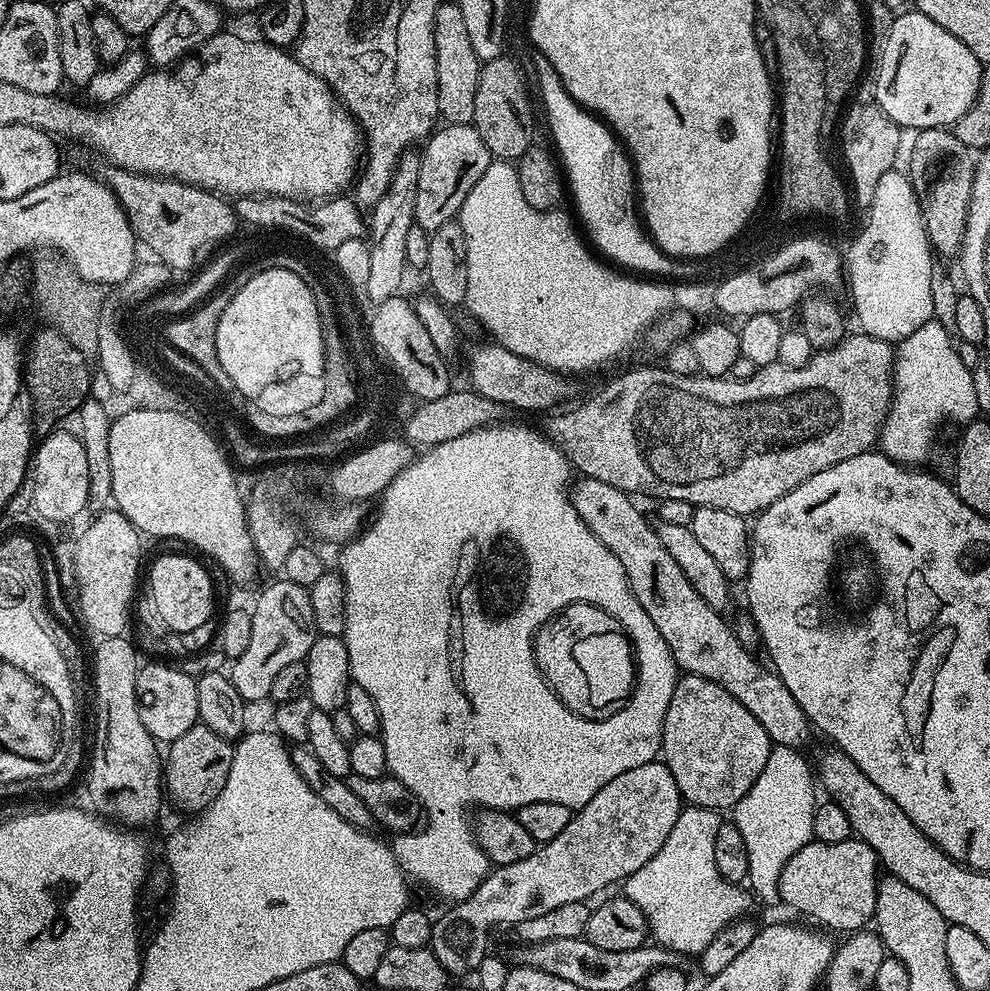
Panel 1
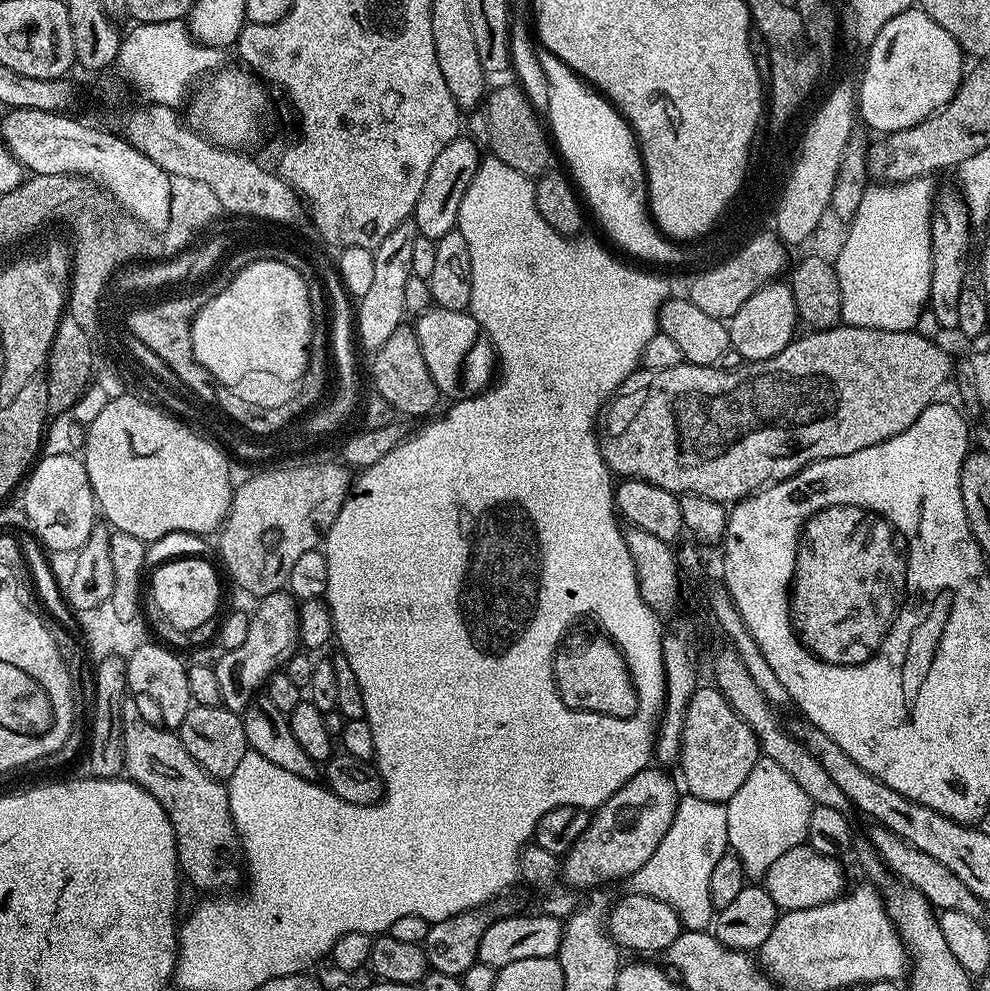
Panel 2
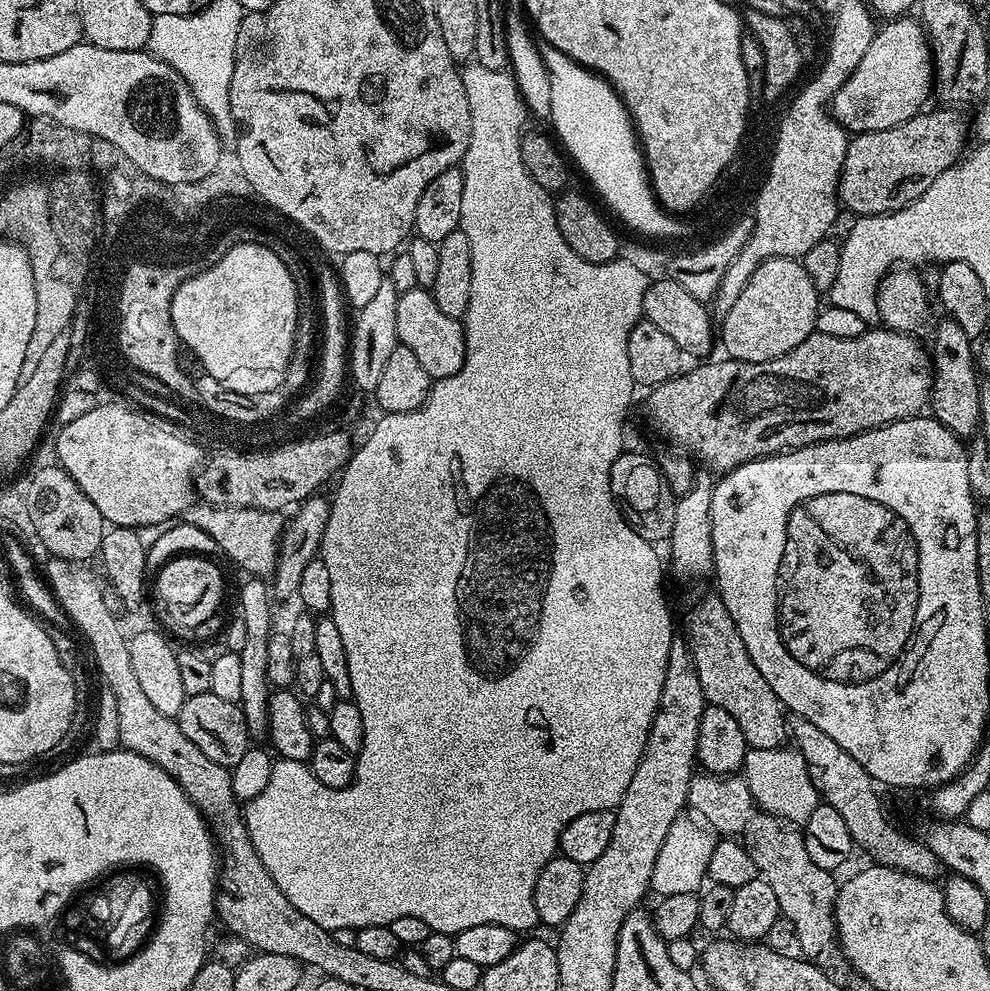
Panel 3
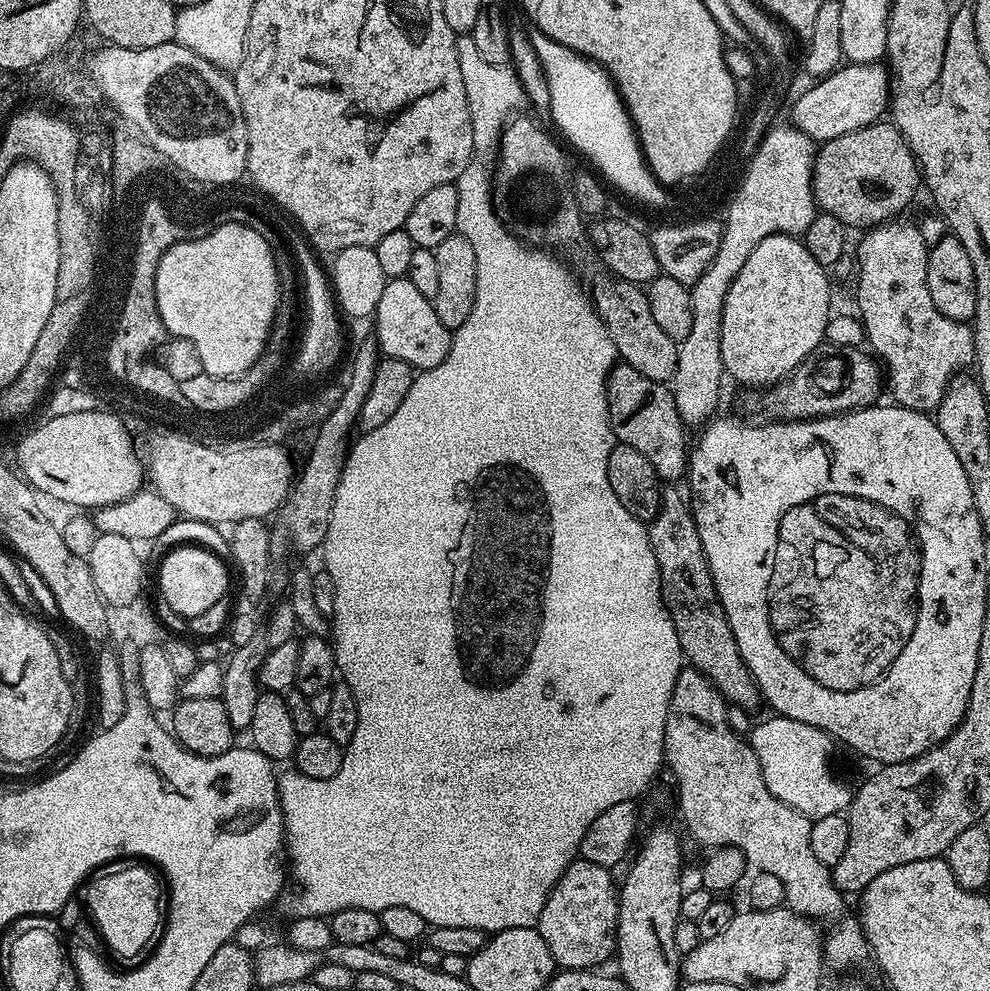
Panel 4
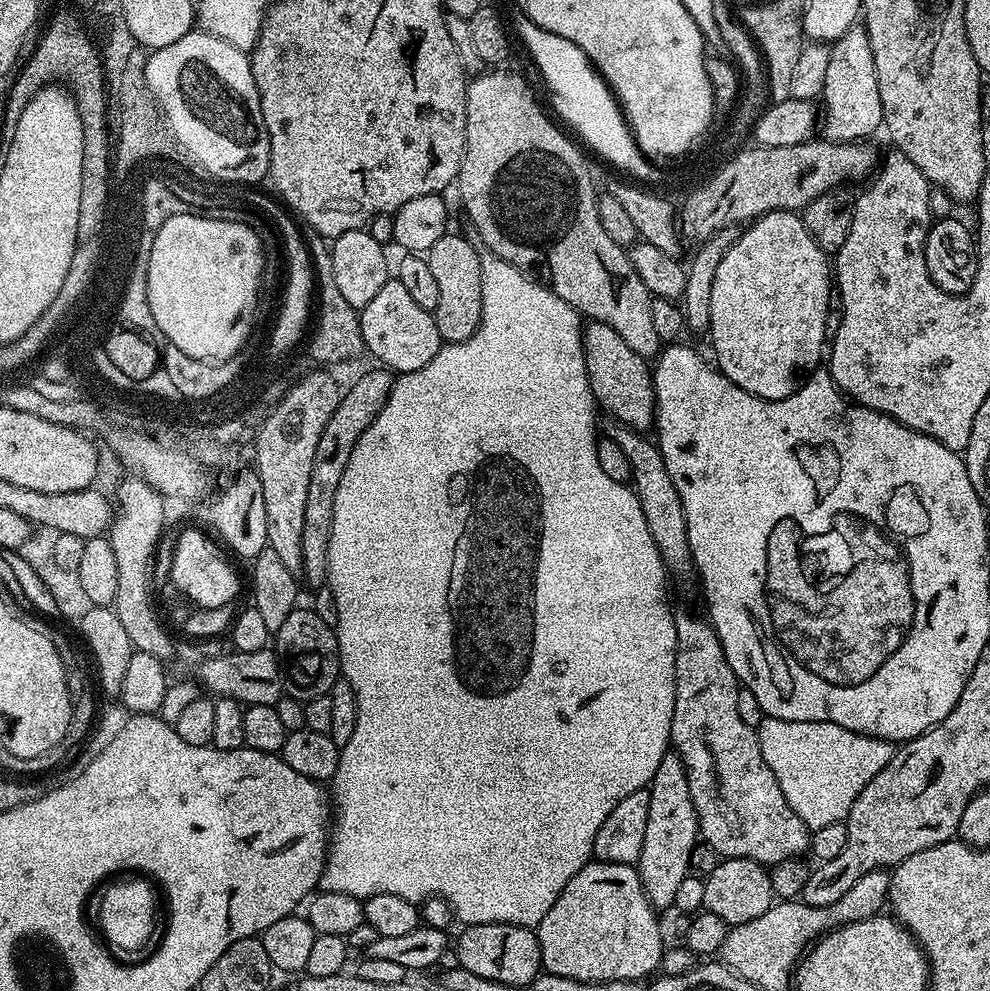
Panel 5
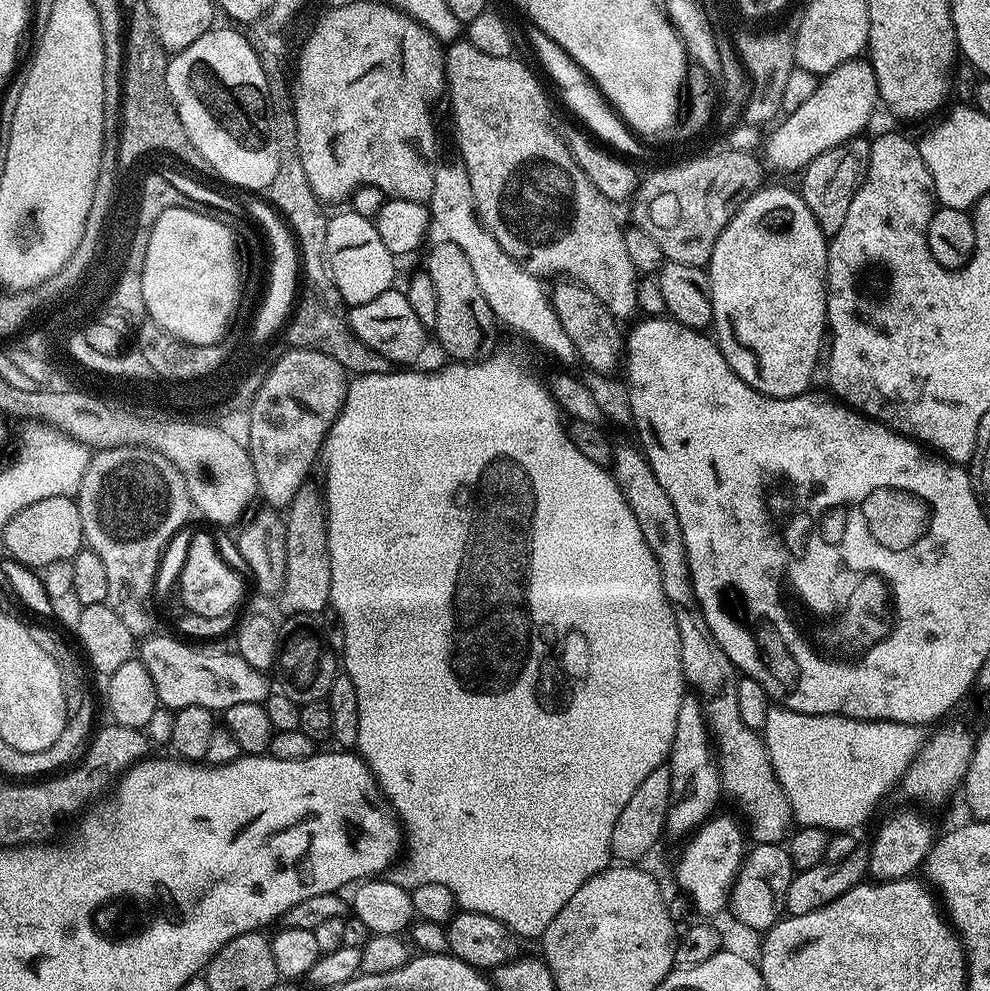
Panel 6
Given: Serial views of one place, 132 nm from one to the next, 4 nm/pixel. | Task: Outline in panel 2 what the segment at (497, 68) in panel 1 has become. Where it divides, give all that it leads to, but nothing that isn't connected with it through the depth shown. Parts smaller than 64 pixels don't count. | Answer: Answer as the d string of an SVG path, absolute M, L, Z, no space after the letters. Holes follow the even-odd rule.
M515 83L504 84L487 93L488 102L488 144L491 155L497 156L510 170L518 170L518 174L529 178L541 176L549 171L553 149L546 135L545 125L534 105L529 102L522 88ZM540 120L541 124L540 125ZM544 127L544 128L543 128ZM545 136L545 137L544 137ZM548 144L549 148L548 149ZM552 151L552 152L551 152Z

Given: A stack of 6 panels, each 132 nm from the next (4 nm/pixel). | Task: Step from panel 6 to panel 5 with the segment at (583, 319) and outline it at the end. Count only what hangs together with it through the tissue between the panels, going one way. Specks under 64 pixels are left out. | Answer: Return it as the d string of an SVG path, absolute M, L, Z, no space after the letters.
M593 320L585 323L583 329L586 374L599 411L609 412L615 423L637 430L651 429L656 422L656 391L649 361L634 354L634 350L630 350L630 346L611 326Z

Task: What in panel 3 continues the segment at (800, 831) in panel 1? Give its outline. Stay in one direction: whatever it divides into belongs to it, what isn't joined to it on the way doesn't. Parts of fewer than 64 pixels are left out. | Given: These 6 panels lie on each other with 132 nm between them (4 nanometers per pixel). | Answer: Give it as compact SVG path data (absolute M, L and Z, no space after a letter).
M785 746L774 750L758 750L749 748L744 766L742 779L746 782L752 799L764 812L779 816L793 826L803 826L821 804L821 798L810 774L806 770L806 762L795 747Z

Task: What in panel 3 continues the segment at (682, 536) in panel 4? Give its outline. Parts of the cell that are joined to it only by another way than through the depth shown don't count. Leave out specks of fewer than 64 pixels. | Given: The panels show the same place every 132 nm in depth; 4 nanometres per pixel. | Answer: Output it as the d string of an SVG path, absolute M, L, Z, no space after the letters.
M719 594L702 597L689 610L686 636L705 701L726 710L726 714L738 722L749 748L774 750L785 747L790 733L784 703L774 690L770 690L770 682L762 678L762 670L754 666L754 658L750 658L750 650L746 650L746 642L742 642L742 634L738 634L738 626L734 618L730 618L730 610L726 610Z

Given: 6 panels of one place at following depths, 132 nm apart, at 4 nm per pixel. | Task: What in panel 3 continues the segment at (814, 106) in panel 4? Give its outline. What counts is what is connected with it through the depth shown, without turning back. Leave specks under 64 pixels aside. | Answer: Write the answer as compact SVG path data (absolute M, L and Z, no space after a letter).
M892 18L885 26L877 27L874 42L870 42L870 50L858 62L858 70L846 78L844 85L834 94L830 111L837 122L849 133L873 132L874 130L890 130L890 126L898 126L910 118L919 116L924 104L934 92L934 69L932 66L932 49L928 46L928 38L924 34L924 25L919 19Z

